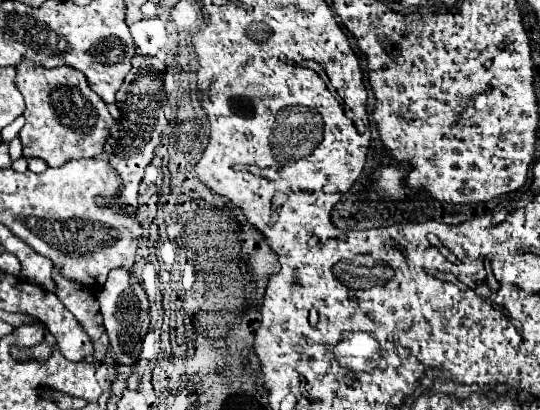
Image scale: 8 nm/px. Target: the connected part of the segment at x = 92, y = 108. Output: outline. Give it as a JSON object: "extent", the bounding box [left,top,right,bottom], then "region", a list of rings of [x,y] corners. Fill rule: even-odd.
{"extent":[16,63,114,167],"region":[[[24,63],[16,65],[16,69],[16,85],[26,101],[26,125],[20,131],[24,157],[40,157],[48,167],[60,167],[70,159],[98,157],[106,151],[104,147],[110,127],[114,125],[114,117],[106,103],[92,91],[81,71],[67,65],[42,69],[32,65],[24,67]],[[70,83],[77,89],[56,89],[60,85],[70,87]]]}

